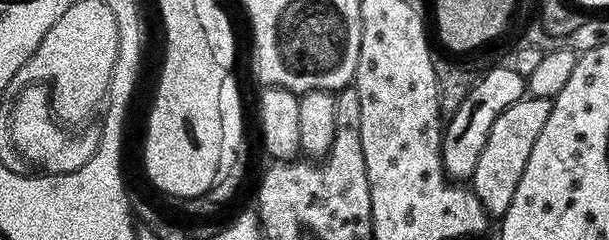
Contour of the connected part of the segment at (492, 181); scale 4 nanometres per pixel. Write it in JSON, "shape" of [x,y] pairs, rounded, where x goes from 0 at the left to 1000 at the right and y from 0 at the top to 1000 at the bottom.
{"shape":[[[864,396],[857,417],[841,429],[810,513],[775,733],[778,808],[806,908],[821,913],[834,879],[841,813],[847,813],[854,729],[860,729],[860,696],[867,696],[867,646],[874,646],[874,613],[887,546],[893,546],[893,513],[900,513],[908,442],[908,417],[901,404]]]}

